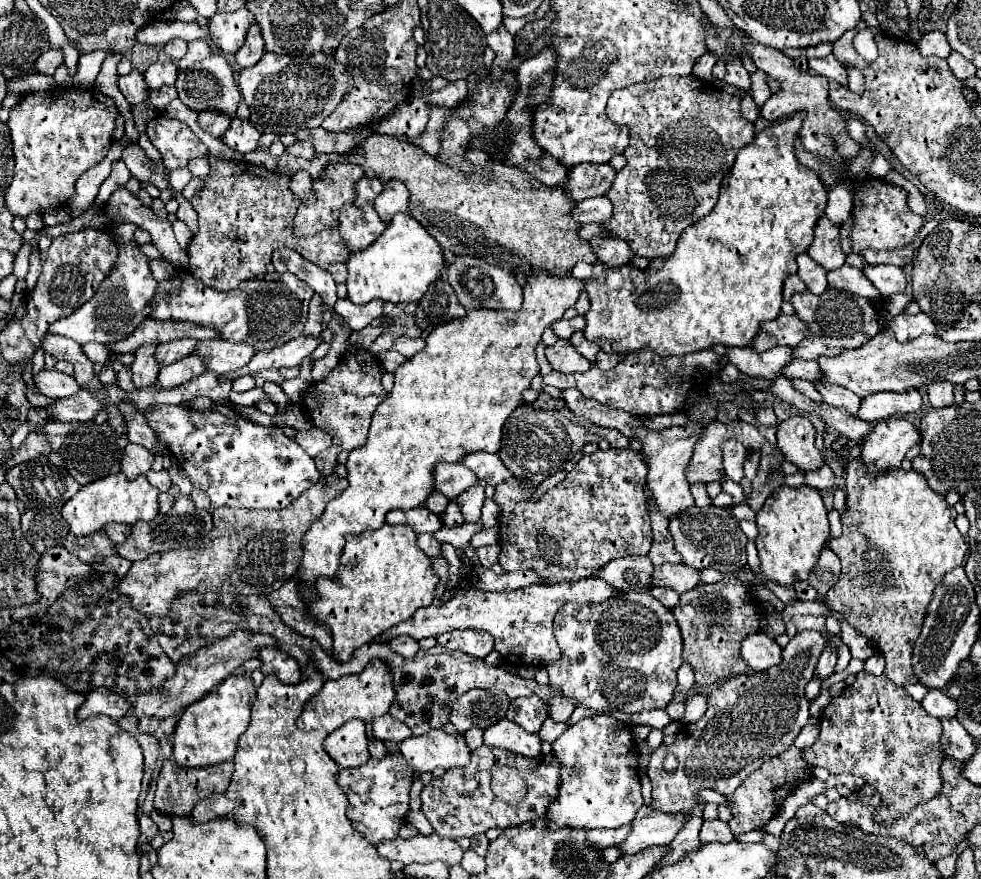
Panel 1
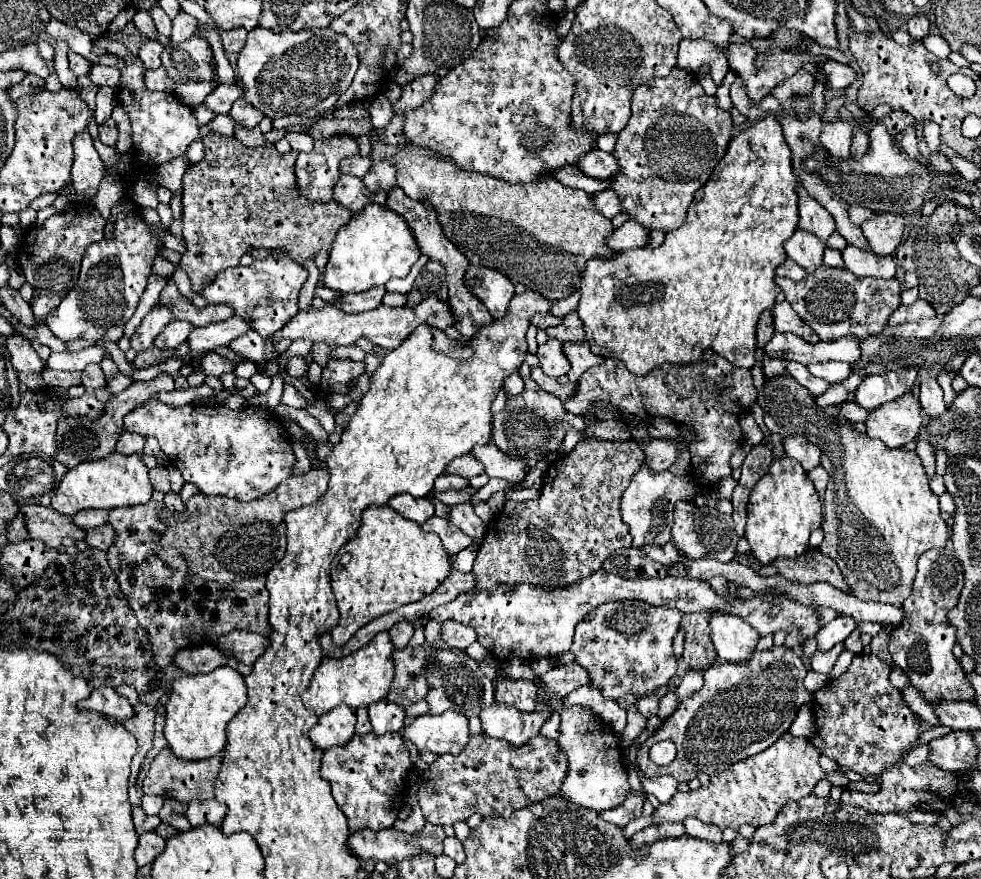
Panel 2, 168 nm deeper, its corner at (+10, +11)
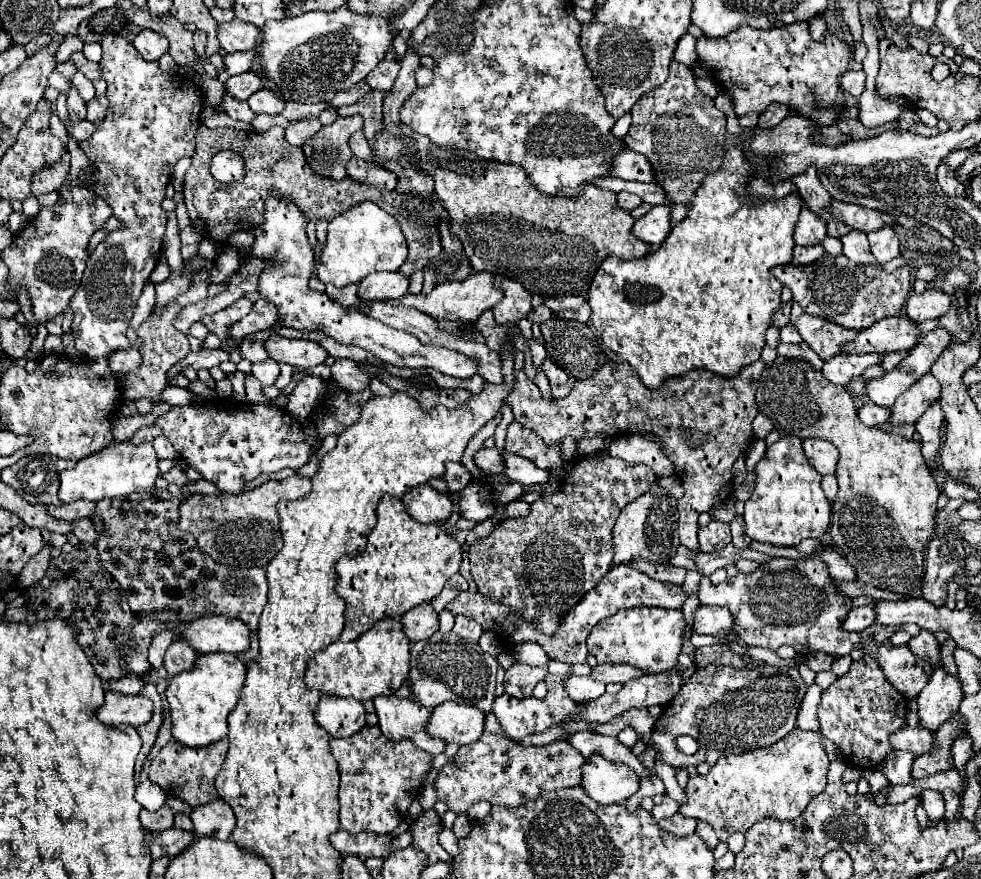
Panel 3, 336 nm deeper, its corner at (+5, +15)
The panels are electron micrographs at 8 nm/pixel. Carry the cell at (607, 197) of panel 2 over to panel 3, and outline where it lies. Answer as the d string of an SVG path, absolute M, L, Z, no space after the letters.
M619 192L619 194L617 194L617 204L619 204L619 208L623 208L623 210L633 210L635 206L641 204L641 198L635 196L635 194L629 194L629 192Z

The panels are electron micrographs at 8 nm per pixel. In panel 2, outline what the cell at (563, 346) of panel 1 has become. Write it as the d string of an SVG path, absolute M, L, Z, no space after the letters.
M550 338L546 344L538 346L536 352L538 360L540 360L540 368L544 370L546 376L550 378L560 378L564 374L568 374L568 364L566 364L566 356L562 356L562 346L560 340Z

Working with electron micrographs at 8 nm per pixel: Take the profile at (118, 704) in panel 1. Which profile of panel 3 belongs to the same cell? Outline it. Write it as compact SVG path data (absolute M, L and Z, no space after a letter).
M111 690L105 692L103 706L95 710L97 718L109 726L145 724L149 722L151 712L153 712L153 704L145 696L125 696Z

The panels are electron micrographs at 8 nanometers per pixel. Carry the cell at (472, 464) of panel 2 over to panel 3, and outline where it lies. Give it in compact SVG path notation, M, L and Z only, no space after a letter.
M481 448L475 452L473 462L479 470L489 474L503 474L503 460L499 448Z

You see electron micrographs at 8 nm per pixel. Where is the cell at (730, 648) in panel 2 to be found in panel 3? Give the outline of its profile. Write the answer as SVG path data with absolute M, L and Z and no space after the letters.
M699 606L693 618L693 630L725 640L729 634L733 634L733 622L735 620L731 618L731 612L727 612L727 608Z

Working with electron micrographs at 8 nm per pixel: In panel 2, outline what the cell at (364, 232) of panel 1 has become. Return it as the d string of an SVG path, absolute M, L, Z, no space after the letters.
M340 174L340 180L334 188L334 200L338 200L338 204L342 204L344 208L350 208L352 214L358 214L370 202L384 204L386 192L370 192L362 178L352 174Z

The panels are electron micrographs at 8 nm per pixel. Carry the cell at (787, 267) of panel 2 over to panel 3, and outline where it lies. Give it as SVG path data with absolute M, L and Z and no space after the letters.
M817 244L817 246L795 246L791 264L811 264L817 258L821 258L823 254L825 254L825 250L821 244Z

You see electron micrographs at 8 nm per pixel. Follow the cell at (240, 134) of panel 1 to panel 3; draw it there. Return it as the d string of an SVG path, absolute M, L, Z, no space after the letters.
M259 90L255 92L253 96L249 96L249 108L255 112L255 114L269 114L269 116L275 116L279 114L283 108L285 108L285 102L271 90Z

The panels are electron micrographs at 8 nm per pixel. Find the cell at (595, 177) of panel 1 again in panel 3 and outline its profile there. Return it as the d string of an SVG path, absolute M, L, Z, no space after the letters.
M623 148L613 164L611 164L611 176L623 178L623 180L639 180L639 182L655 182L653 172L649 166L649 160L645 160L641 154L635 154L627 148Z

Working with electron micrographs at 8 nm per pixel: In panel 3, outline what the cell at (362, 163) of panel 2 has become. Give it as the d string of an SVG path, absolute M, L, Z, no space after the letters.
M361 130L351 136L349 146L351 146L351 150L353 150L353 154L355 154L357 158L371 162L371 148L369 148L369 144L367 144L367 140L365 140L365 136L363 136Z

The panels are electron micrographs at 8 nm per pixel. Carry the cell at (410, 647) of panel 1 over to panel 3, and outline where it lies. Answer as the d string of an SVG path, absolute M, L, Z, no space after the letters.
M421 604L419 608L411 608L411 612L405 612L401 618L403 632L411 642L427 640L431 634L437 632L437 612L429 604Z

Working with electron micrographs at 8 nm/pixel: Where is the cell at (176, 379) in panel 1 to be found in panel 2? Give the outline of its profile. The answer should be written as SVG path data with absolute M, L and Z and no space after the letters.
M232 316L230 320L224 322L216 322L204 328L194 328L192 334L188 336L190 342L190 356L204 356L206 352L218 348L218 346L228 346L232 340L236 340L238 336L246 334L248 330L252 330L250 322Z

